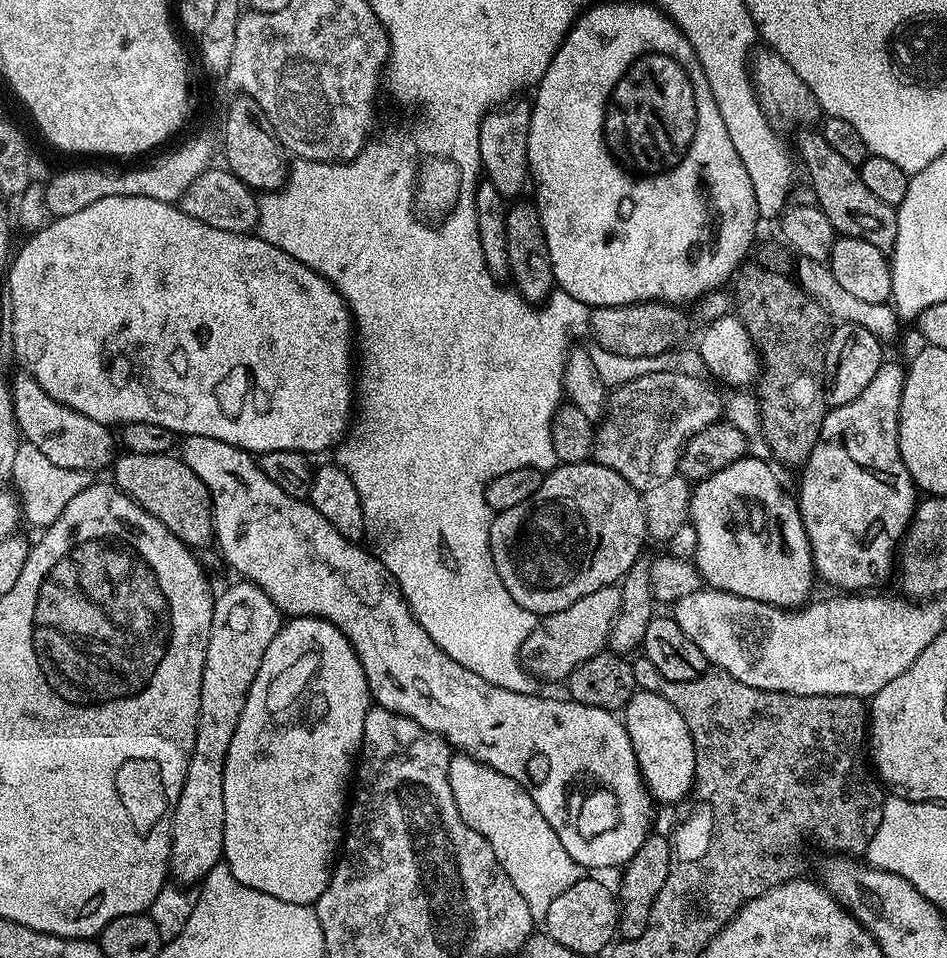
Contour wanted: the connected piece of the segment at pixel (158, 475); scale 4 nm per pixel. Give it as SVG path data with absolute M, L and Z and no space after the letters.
M124 452L115 457L111 465L111 479L135 504L142 506L166 530L170 530L181 542L193 550L207 548L213 543L212 499L198 474L186 466L179 455L163 452L162 454L134 454Z

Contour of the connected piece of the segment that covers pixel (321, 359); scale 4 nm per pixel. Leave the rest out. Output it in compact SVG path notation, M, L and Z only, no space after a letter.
M141 196L102 198L102 202L86 206L86 210L49 219L45 228L39 228L27 239L21 248L19 245L6 277L8 296L12 299L10 319L13 324L13 344L10 352L24 367L21 369L34 377L38 386L42 386L42 390L46 390L46 394L50 394L50 398L59 404L70 406L70 410L78 410L78 414L86 414L86 418L94 418L94 422L109 426L154 422L181 437L214 438L253 454L274 450L294 450L305 454L324 452L327 448L335 449L349 431L348 419L354 416L352 311L329 280L310 270L310 266L298 262L298 258L290 258L286 250L270 246L270 242L260 239L256 234L240 235L216 230L184 213L176 204Z

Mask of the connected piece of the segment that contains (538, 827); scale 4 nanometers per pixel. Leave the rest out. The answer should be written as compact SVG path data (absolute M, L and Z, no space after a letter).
M463 754L453 755L448 777L450 794L454 794L462 822L490 842L494 858L498 858L510 882L514 882L514 890L518 890L526 906L530 906L533 921L544 921L550 902L554 902L562 890L570 890L574 882L585 879L586 869L566 854L566 846L558 842L558 834L554 834L550 822L542 818L542 810L534 806L534 798L530 798L518 782Z

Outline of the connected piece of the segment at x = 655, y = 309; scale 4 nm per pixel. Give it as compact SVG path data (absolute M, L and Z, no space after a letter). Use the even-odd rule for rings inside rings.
M649 300L647 304L606 306L592 308L588 317L590 336L596 339L597 349L613 352L619 356L662 355L671 352L688 336L688 316L683 307L672 302Z

